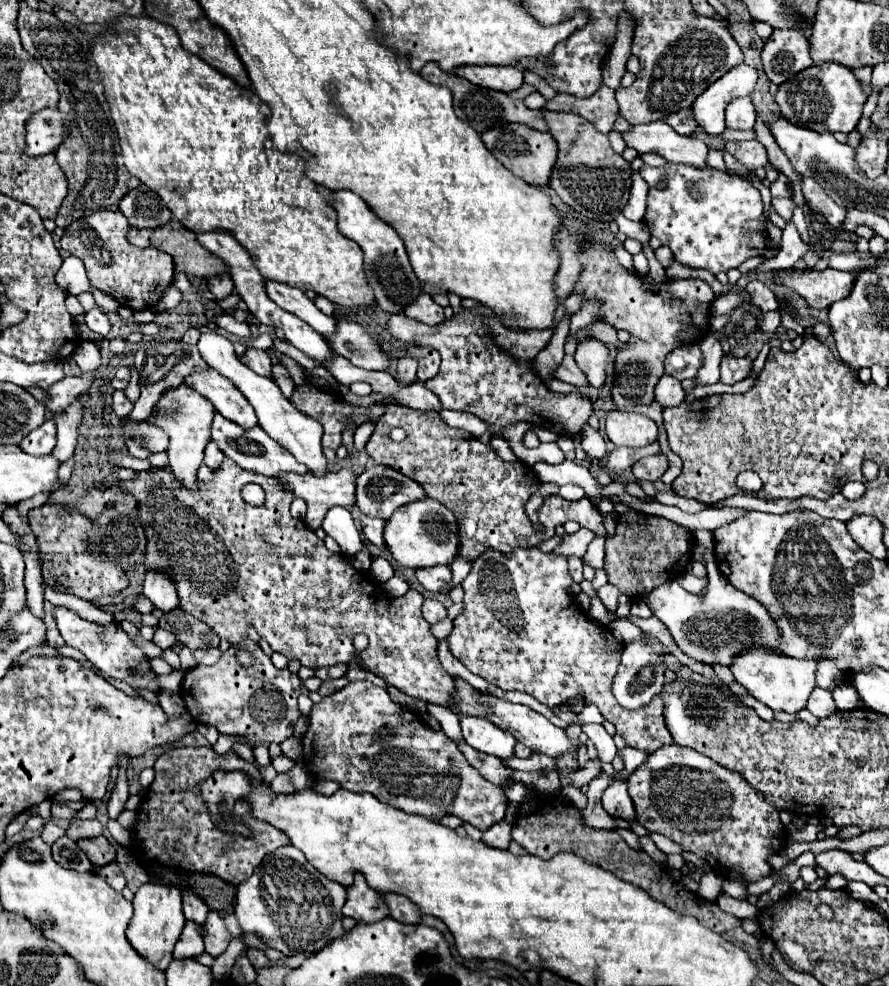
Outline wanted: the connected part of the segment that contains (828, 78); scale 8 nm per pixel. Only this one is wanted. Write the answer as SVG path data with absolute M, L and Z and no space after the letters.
M825 62L821 66L811 66L801 70L787 82L783 82L775 94L775 102L781 110L781 116L791 124L805 126L815 132L851 132L855 130L861 108L871 94L871 88L861 88L859 80L847 66Z

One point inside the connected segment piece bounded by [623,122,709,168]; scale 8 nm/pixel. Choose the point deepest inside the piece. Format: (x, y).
(657, 137)

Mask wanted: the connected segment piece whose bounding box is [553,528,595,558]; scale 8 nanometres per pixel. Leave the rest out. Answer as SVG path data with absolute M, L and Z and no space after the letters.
M579 528L579 532L565 536L563 544L561 544L559 548L555 548L553 552L565 554L565 556L575 554L575 556L583 558L583 554L587 552L587 546L589 546L589 542L591 542L593 538L595 538L595 534L593 534L591 530L587 530L587 528Z

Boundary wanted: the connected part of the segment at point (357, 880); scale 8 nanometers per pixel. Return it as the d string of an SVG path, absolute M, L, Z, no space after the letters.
M355 872L353 884L347 886L347 900L343 906L343 916L351 916L357 922L379 922L389 916L389 910L379 892L367 886L361 872Z

